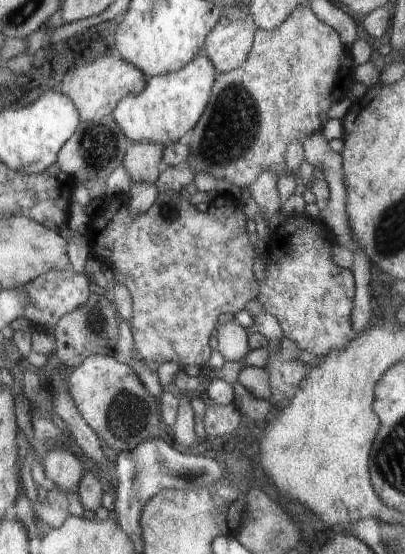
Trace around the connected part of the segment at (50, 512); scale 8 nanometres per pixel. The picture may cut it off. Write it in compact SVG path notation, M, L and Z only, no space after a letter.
M46 484L45 487L49 491L46 502L42 504L37 498L33 505L33 512L36 518L50 525L52 529L59 529L65 524L69 516L82 517L84 508L80 504L80 498L77 493L58 491L49 484Z

